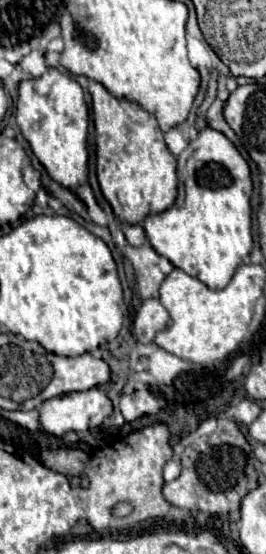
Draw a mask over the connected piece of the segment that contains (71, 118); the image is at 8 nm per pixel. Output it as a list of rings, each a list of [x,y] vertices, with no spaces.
[[[48,68],[38,80],[20,82],[16,104],[18,126],[28,140],[34,156],[46,168],[48,176],[60,186],[76,192],[88,182],[88,106],[82,88],[68,74]]]

